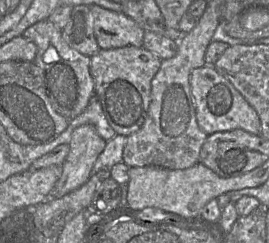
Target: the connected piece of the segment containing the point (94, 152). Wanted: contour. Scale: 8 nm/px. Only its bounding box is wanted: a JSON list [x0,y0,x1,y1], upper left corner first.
[51,125,106,198]

